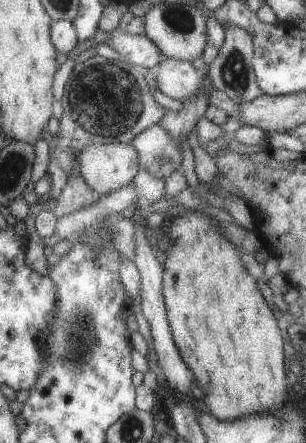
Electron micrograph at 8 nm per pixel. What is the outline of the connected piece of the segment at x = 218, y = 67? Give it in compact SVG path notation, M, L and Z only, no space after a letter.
M223 23L224 44L219 54L210 63L207 74L210 78L212 88L225 92L236 105L243 105L252 102L263 92L259 89L256 75L253 69L254 43L252 35L244 28L232 23Z

